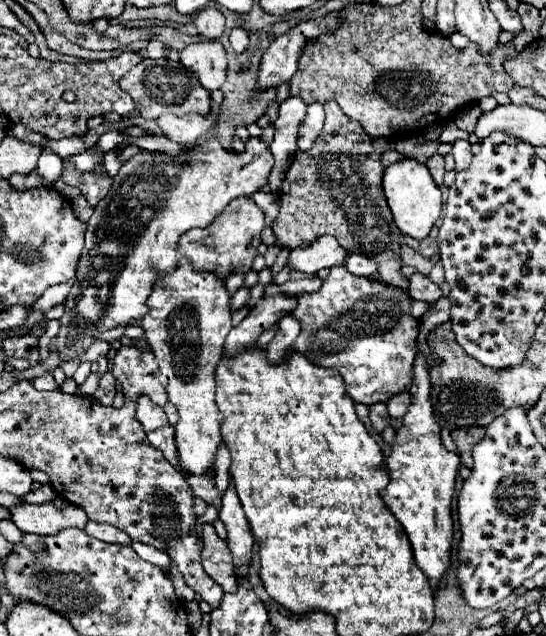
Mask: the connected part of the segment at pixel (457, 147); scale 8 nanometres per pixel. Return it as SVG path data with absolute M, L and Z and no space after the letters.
M454 141L452 143L452 155L456 159L456 171L468 169L472 161L472 151L470 151L470 141Z

